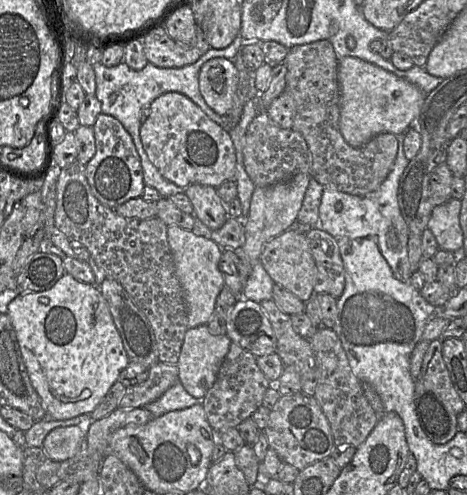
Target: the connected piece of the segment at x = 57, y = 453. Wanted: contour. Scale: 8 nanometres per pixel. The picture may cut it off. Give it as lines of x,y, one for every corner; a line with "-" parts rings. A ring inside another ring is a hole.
77,425
57,427
46,435
42,449
51,460
65,461
79,452
84,437
85,427

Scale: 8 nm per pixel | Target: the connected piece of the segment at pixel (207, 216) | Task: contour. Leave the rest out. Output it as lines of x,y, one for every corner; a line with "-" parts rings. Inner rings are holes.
191,184
185,188
185,194
193,206
193,215
211,231
221,228
228,219
227,206
216,189
201,184

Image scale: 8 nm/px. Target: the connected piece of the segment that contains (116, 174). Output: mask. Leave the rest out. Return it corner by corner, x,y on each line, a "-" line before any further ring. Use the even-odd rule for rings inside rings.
103,113
98,115
92,127
96,151
85,168
93,195
109,208
116,208
130,199
141,197
145,187
143,170
131,135
116,118

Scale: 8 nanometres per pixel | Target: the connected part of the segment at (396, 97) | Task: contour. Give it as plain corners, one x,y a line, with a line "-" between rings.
356,57
338,60
340,89
339,130
344,140
354,148
360,148
380,133
403,135
413,128
424,96
420,89
395,74

